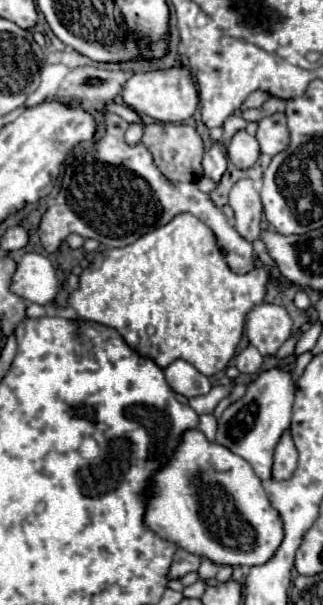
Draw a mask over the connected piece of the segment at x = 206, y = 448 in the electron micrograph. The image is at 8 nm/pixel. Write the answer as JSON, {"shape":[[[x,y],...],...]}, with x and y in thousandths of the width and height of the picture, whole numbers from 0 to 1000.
{"shape":[[[619,711],[576,714],[533,760],[483,780],[452,840],[452,869],[545,902],[700,936],[805,936],[830,929],[842,916],[854,916],[867,896],[879,893],[867,850],[854,850],[854,840],[836,833],[780,770],[706,740],[644,731]]]}

